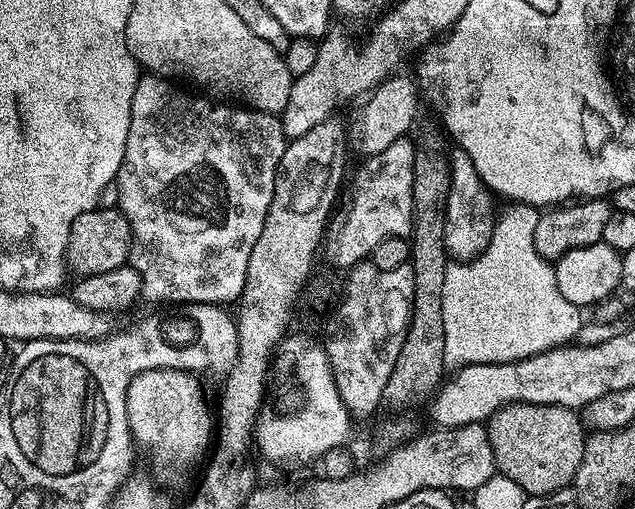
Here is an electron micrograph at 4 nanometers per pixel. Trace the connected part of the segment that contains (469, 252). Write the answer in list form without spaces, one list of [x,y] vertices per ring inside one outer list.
[[[459,148],[453,151],[449,155],[451,186],[445,210],[444,244],[453,259],[468,261],[484,250],[492,235],[494,209],[492,210],[491,200],[493,199],[488,188],[478,176],[474,164],[466,156],[466,152]]]

